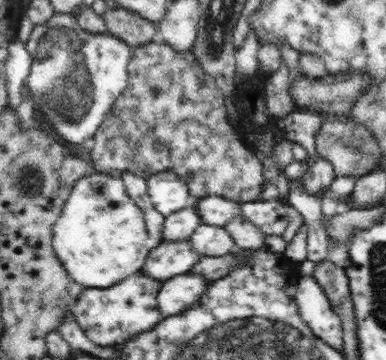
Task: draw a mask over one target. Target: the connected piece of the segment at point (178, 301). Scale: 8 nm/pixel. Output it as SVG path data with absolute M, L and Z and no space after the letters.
M186 272L163 282L157 294L159 311L164 318L181 315L202 298L203 292L213 282L203 274Z

